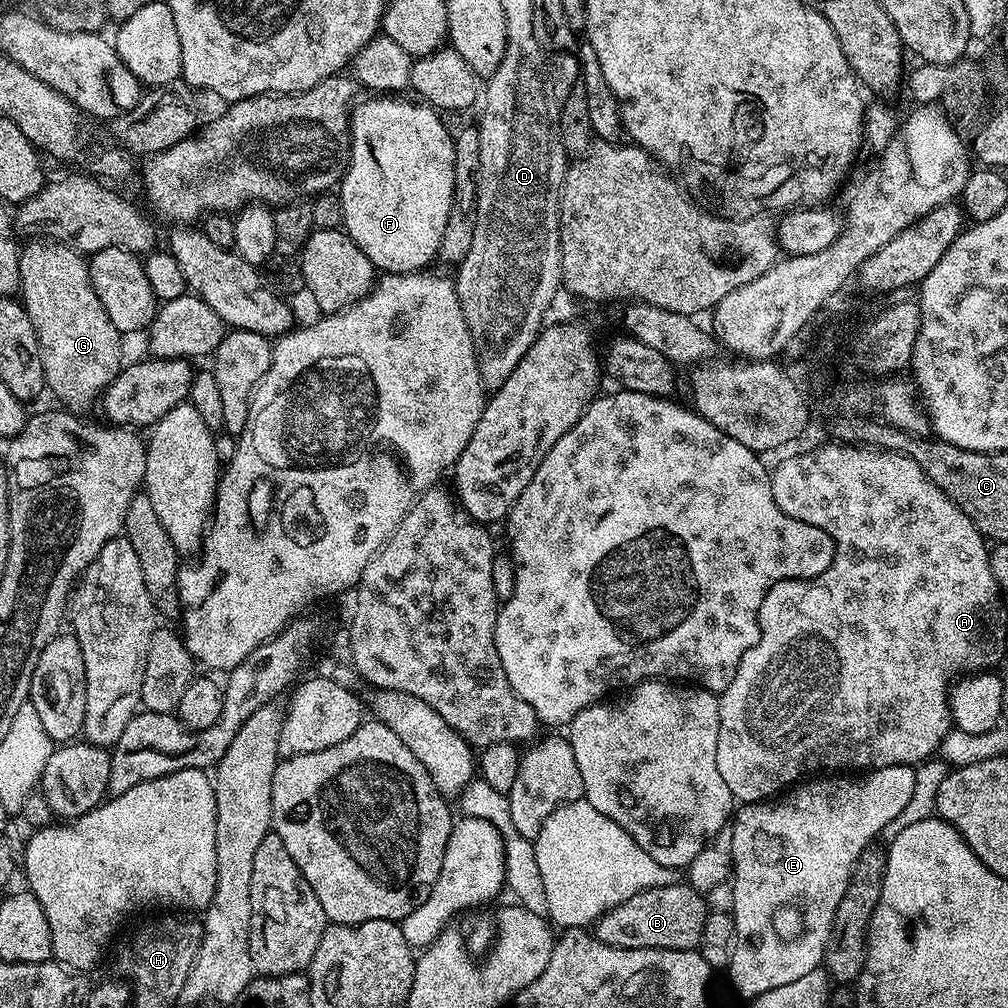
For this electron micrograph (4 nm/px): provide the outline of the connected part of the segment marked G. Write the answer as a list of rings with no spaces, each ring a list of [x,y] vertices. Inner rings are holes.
[[[59,240],[29,241],[20,249],[18,296],[38,338],[44,382],[47,391],[53,392],[65,409],[84,414],[95,400],[97,403],[103,397],[104,388],[120,373],[122,334],[110,322],[110,314],[102,310],[98,294],[94,294],[88,260]]]

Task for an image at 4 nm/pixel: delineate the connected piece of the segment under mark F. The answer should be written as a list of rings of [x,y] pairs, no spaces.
[[[376,94],[371,97],[373,100],[361,99],[359,103],[351,109],[350,112],[350,151],[348,153],[348,167],[344,169],[344,176],[341,178],[338,185],[338,195],[340,197],[340,205],[342,206],[342,214],[344,215],[344,223],[342,225],[343,231],[347,232],[348,237],[354,241],[362,250],[362,254],[366,254],[366,258],[370,258],[370,262],[379,270],[381,273],[387,274],[389,272],[418,272],[429,267],[428,263],[433,259],[437,259],[440,251],[440,243],[442,242],[442,230],[446,230],[446,218],[450,218],[450,202],[452,201],[452,195],[454,194],[454,142],[452,141],[453,133],[448,132],[448,128],[444,125],[445,117],[441,115],[437,109],[423,103],[415,102],[411,104],[408,100],[400,100],[404,98],[397,98],[392,94]]]

